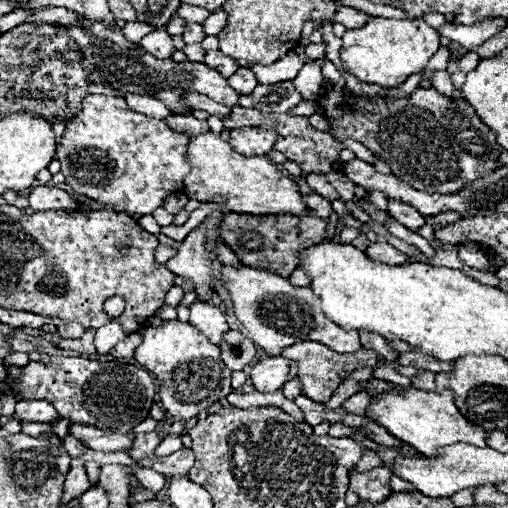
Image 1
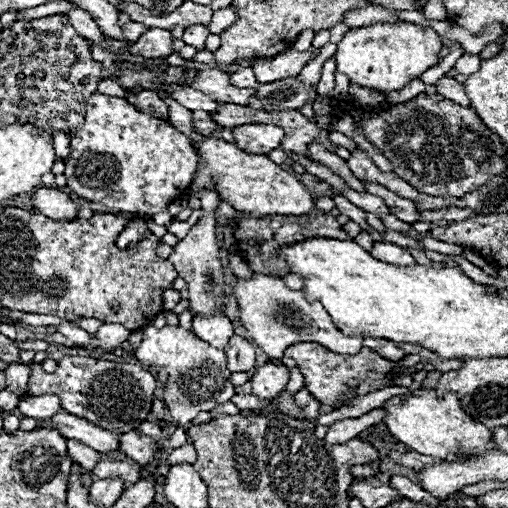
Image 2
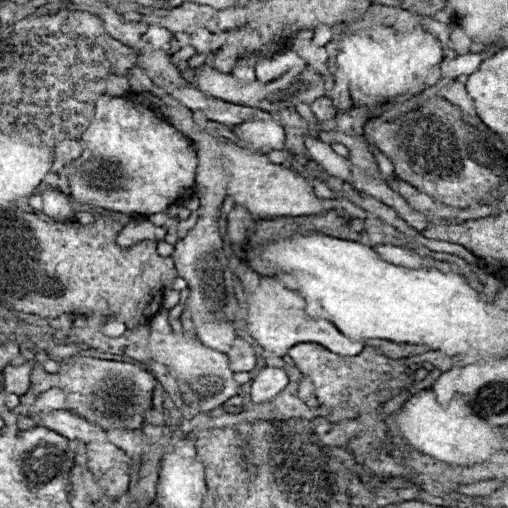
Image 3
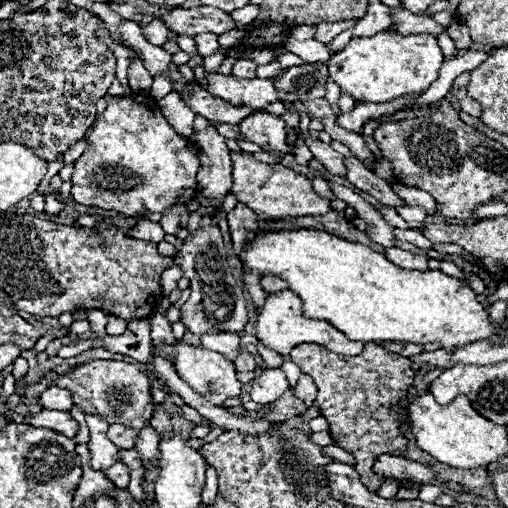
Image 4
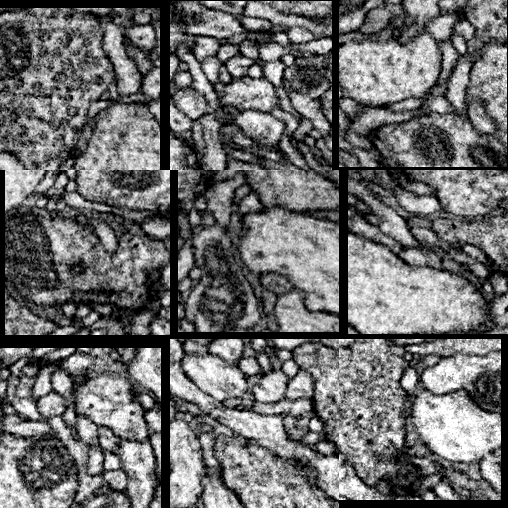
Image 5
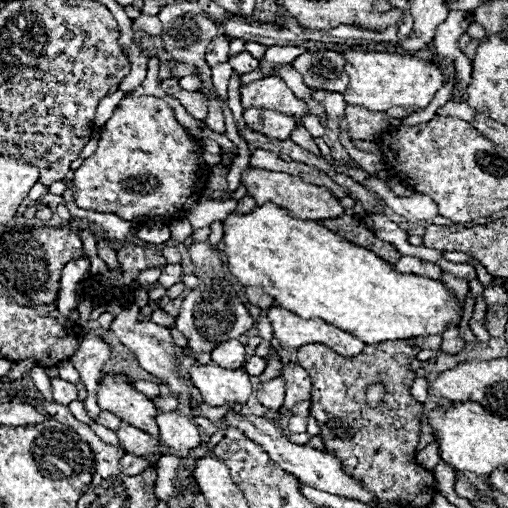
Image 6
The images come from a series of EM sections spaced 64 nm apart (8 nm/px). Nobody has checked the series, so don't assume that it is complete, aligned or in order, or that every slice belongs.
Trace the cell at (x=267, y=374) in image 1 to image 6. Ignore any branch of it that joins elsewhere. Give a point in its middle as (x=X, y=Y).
(x=271, y=394)

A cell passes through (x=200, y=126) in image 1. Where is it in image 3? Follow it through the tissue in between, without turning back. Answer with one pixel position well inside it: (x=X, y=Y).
(x=215, y=129)

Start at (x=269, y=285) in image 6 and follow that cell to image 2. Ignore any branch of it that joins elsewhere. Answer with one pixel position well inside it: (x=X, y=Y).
(x=439, y=309)

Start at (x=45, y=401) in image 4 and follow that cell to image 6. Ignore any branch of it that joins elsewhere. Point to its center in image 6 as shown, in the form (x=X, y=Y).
(x=63, y=393)

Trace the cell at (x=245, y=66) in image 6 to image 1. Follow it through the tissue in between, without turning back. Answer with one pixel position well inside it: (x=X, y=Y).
(x=243, y=81)

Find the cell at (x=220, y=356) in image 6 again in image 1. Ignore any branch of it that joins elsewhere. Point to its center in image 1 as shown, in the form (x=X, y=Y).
(x=205, y=316)

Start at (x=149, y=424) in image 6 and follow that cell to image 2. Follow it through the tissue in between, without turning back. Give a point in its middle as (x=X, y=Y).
(x=118, y=397)

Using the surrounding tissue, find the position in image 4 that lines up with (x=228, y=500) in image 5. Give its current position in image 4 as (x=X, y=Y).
(x=228, y=501)

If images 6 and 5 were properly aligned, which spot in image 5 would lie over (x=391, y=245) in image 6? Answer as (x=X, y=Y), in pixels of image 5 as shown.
(x=399, y=240)

